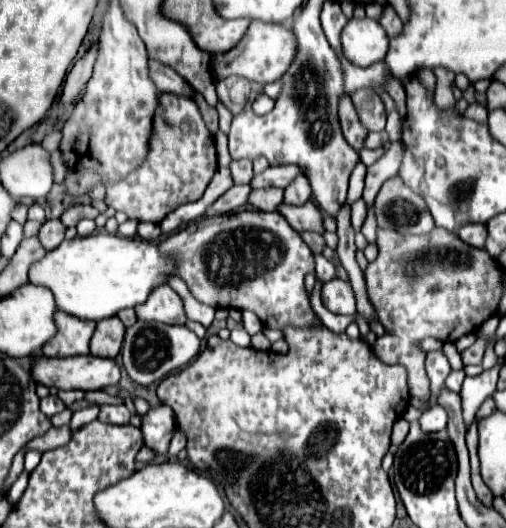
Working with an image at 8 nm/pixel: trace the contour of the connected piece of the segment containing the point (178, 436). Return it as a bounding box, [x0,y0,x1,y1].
[168,430,186,458]

